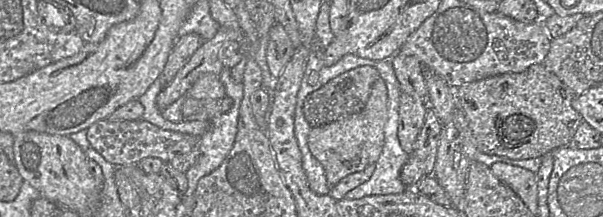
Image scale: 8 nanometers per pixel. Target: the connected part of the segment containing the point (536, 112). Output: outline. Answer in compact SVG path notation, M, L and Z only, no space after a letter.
M533 64L520 73L505 73L475 80L453 88L457 108L461 108L467 119L476 148L490 155L510 159L542 157L546 153L568 146L582 116L572 107L573 92L551 71L541 64Z

